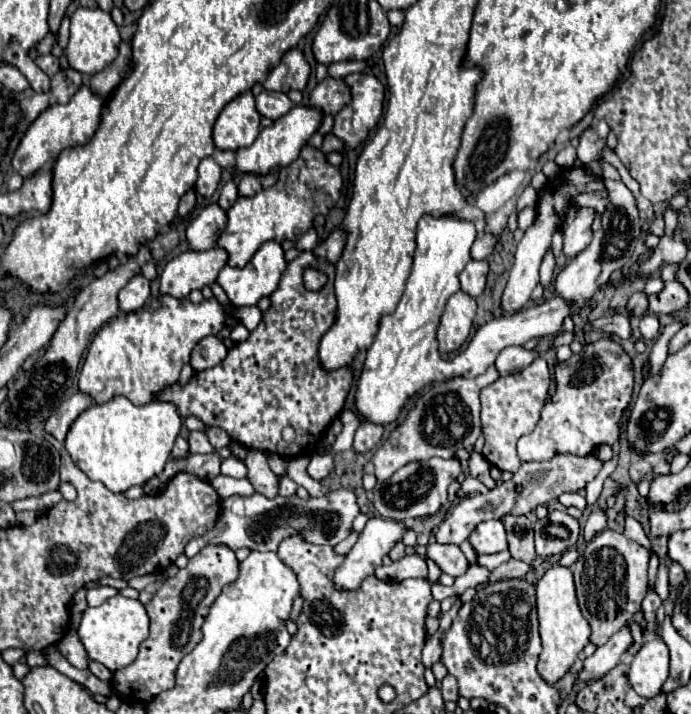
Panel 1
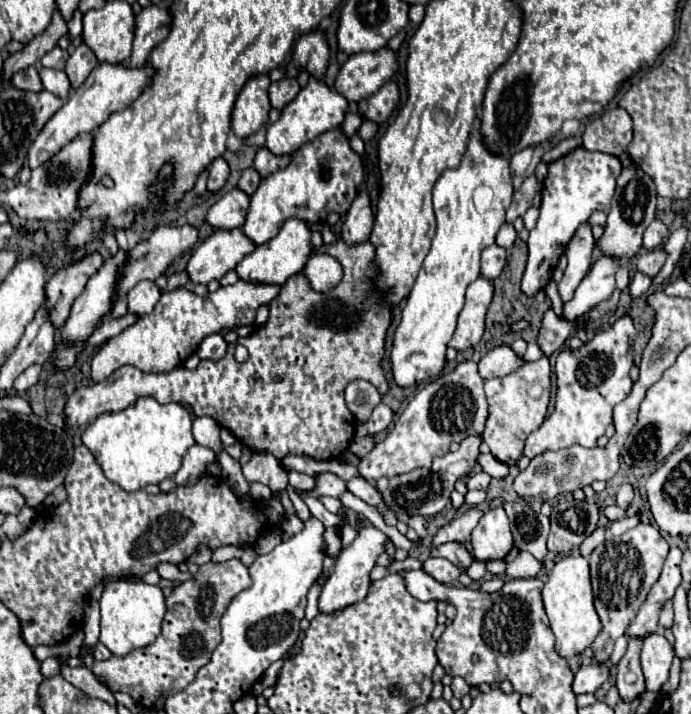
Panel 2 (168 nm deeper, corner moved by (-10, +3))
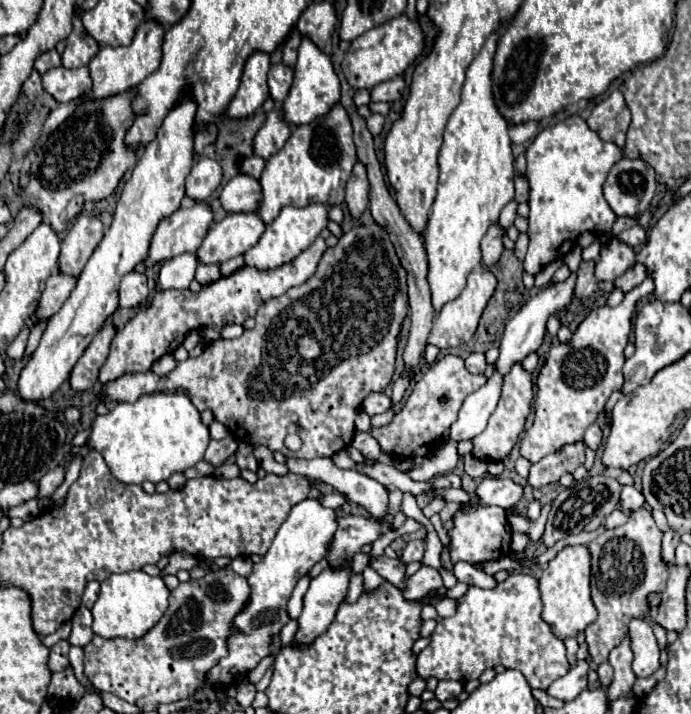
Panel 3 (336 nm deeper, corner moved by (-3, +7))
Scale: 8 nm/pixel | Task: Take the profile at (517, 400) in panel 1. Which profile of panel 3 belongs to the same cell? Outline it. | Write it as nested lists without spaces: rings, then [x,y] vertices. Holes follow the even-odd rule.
[[[520,363],[512,365],[510,373],[504,375],[504,381],[502,381],[502,395],[500,395],[500,401],[498,401],[498,407],[496,411],[490,415],[488,419],[488,427],[476,435],[472,439],[474,443],[474,449],[472,449],[472,455],[480,461],[502,461],[508,457],[508,453],[512,451],[514,443],[518,441],[520,433],[524,431],[524,423],[526,423],[526,417],[530,415],[530,405],[532,405],[532,399],[534,399],[534,389],[532,389],[532,373],[528,373]]]

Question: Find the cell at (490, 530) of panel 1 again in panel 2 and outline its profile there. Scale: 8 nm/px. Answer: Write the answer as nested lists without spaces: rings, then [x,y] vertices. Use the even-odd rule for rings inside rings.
[[[503,507],[489,509],[483,515],[483,521],[471,533],[471,559],[491,561],[505,559],[513,549],[513,537],[509,529],[509,519]]]

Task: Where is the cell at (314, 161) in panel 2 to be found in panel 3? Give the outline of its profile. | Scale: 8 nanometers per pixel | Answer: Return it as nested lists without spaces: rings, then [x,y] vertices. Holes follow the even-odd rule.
[[[336,105],[332,113],[318,117],[308,125],[300,125],[292,131],[286,145],[280,153],[272,155],[266,161],[266,167],[260,177],[262,199],[256,207],[258,217],[270,225],[282,207],[306,207],[312,203],[322,205],[342,205],[344,203],[344,187],[352,175],[352,167],[356,165],[356,147],[352,141],[352,125],[346,109]]]

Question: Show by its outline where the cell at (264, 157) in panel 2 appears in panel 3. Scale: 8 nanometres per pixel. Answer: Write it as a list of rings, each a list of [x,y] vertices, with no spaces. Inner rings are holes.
[[[280,111],[268,113],[268,121],[256,133],[256,139],[254,139],[254,155],[262,159],[270,159],[284,147],[290,133],[292,133],[292,127],[280,121]]]

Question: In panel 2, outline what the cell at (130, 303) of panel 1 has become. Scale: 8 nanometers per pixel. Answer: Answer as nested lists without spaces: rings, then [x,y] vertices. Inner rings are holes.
[[[139,281],[127,293],[127,309],[135,315],[147,315],[153,311],[159,297],[161,297],[161,293],[153,281]]]

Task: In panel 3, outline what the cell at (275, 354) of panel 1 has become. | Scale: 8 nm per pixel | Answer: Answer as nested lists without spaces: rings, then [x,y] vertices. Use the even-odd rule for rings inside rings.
[[[376,223],[356,225],[352,231],[344,233],[334,247],[324,251],[320,267],[310,281],[260,305],[254,329],[244,331],[238,339],[208,343],[200,357],[188,357],[164,377],[148,371],[126,373],[114,381],[108,381],[104,383],[98,399],[104,405],[110,401],[134,403],[146,393],[156,393],[156,389],[184,389],[198,411],[210,409],[214,419],[242,443],[264,445],[270,451],[282,451],[286,457],[296,459],[332,457],[352,441],[354,419],[364,397],[372,391],[382,393],[392,381],[396,341],[402,319],[406,317],[406,299],[406,273],[398,263],[388,233],[384,233],[384,229]],[[288,433],[300,435],[302,447],[298,451],[290,451],[284,445]]]

